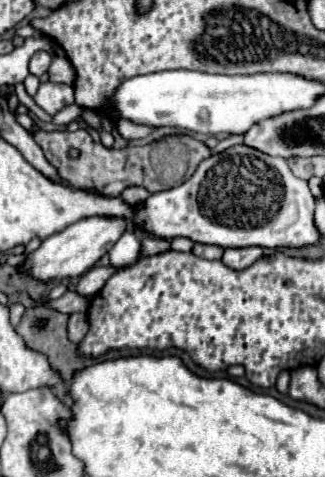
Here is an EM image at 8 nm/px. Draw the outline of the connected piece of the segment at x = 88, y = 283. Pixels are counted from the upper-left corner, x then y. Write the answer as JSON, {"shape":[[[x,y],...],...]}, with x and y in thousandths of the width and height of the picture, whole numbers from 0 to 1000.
{"shape":[[[289,558],[283,566],[271,566],[271,570],[246,583],[246,591],[240,591],[240,600],[234,600],[240,616],[252,616],[252,621],[302,616],[302,612],[314,608],[314,600],[326,595],[326,587],[332,587],[345,574],[357,574],[363,566],[375,566],[375,562],[351,562],[351,558]]]}

